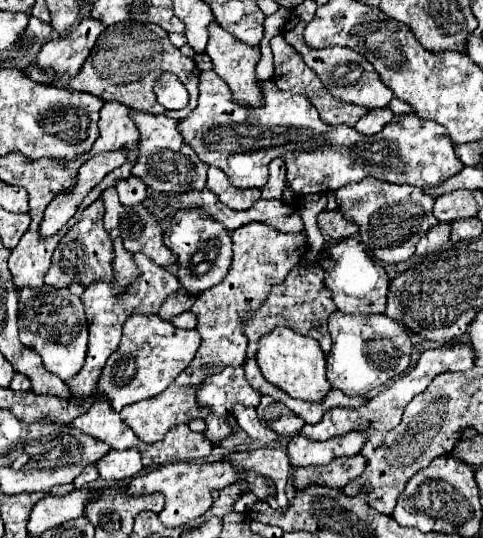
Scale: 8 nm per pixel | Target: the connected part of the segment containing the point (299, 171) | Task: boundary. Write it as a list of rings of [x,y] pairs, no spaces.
[[[205,71],[201,73],[197,107],[187,119],[179,121],[185,143],[193,145],[201,161],[219,167],[239,189],[263,187],[267,165],[273,157],[285,159],[287,181],[299,195],[335,191],[365,177],[399,185],[435,187],[463,167],[445,127],[419,119],[413,113],[393,115],[391,123],[375,135],[357,135],[353,127],[327,125],[305,95],[281,91],[273,79],[261,81],[259,87],[263,91],[261,107],[239,105],[233,101],[233,93],[225,81],[213,71]]]

